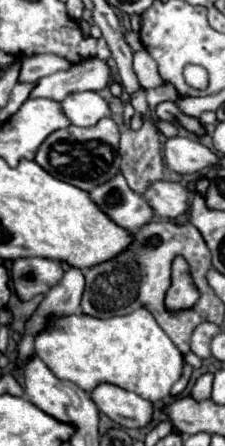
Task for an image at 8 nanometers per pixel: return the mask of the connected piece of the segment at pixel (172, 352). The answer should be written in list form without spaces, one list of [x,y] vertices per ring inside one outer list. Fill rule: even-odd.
[[[146,308],[132,314],[108,320],[92,318],[86,314],[72,314],[56,318],[50,326],[36,336],[36,356],[62,380],[70,380],[86,392],[98,384],[114,384],[138,396],[158,402],[170,396],[172,384],[182,376],[182,354],[156,324]]]

